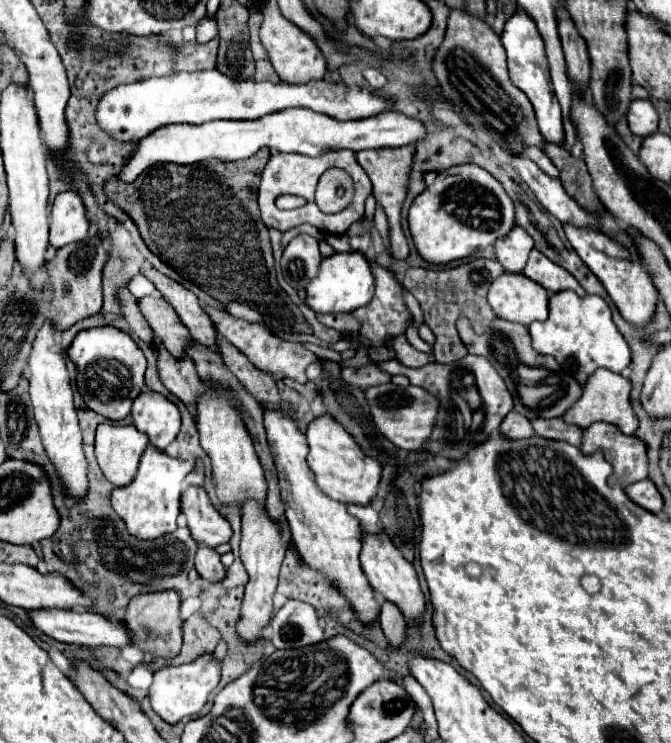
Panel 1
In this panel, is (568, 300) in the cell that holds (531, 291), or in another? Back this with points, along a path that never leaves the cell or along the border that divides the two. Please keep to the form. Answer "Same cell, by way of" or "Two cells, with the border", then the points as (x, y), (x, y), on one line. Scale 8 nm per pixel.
Two cells, with the border (528, 327), (529, 324), (532, 324), (533, 322), (545, 321), (548, 318), (548, 301), (550, 298), (550, 294)

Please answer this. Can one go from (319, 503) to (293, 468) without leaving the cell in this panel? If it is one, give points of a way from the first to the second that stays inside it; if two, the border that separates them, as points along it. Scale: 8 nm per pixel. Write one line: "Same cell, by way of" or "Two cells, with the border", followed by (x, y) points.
Same cell, by way of (306, 486)

